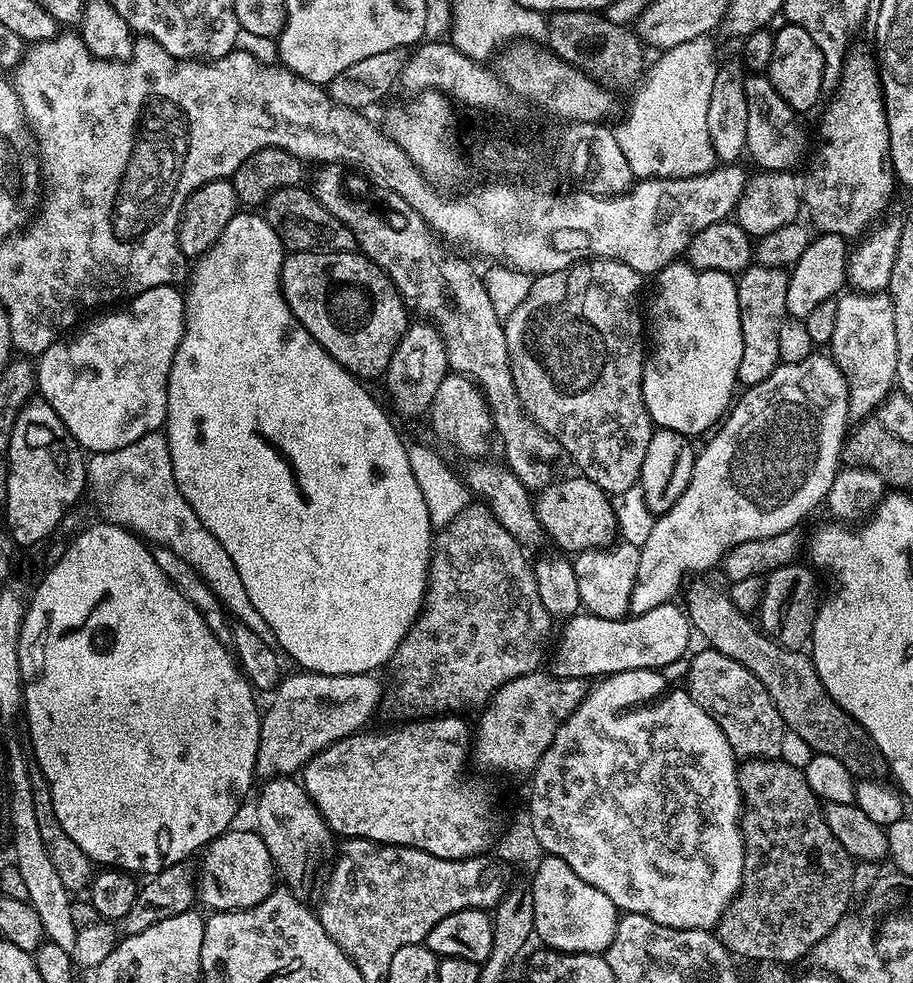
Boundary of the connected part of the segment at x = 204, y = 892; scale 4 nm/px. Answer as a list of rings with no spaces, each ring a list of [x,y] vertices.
[[[236,831],[223,832],[203,849],[204,865],[200,872],[198,868],[198,900],[208,910],[237,912],[243,908],[258,906],[258,902],[262,902],[273,892],[275,884],[272,883],[278,880],[272,855],[266,842],[262,842],[259,831]]]

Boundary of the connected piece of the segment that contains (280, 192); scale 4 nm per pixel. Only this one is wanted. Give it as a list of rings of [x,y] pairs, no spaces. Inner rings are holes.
[[[304,186],[278,189],[267,199],[262,208],[262,215],[268,221],[268,225],[278,234],[278,238],[288,252],[354,252],[357,251],[354,234],[334,214],[322,207],[311,191],[307,192]]]

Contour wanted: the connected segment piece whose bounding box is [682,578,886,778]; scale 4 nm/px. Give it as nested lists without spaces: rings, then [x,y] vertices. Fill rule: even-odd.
[[[704,578],[693,579],[691,583],[682,592],[682,597],[688,603],[686,613],[691,627],[704,635],[703,643],[707,647],[726,654],[726,658],[734,658],[734,662],[746,666],[746,670],[750,670],[754,678],[766,686],[766,694],[770,694],[778,714],[784,719],[785,729],[791,735],[793,732],[802,743],[809,744],[813,753],[821,752],[830,754],[830,758],[838,758],[838,762],[842,762],[842,766],[846,766],[853,777],[883,777],[886,772],[884,757],[864,727],[830,698],[826,686],[822,686],[822,678],[818,678],[818,670],[812,664],[811,655],[804,650],[783,648],[775,640],[768,639],[753,621],[753,625],[748,621],[751,619],[745,613],[739,612],[727,591],[719,592],[714,585],[707,584]]]

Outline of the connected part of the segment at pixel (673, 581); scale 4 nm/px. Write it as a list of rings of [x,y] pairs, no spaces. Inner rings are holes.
[[[813,354],[802,358],[802,362],[790,362],[789,364],[779,363],[776,369],[762,382],[751,385],[744,397],[737,399],[731,405],[730,411],[723,417],[722,423],[707,437],[708,445],[704,449],[695,453],[692,462],[692,473],[688,479],[686,490],[682,490],[680,496],[675,497],[667,505],[663,514],[657,515],[653,522],[653,530],[650,532],[644,545],[640,546],[640,557],[638,558],[638,578],[634,578],[634,590],[630,594],[630,604],[628,611],[631,615],[636,616],[645,614],[646,611],[652,610],[656,606],[669,603],[681,591],[685,583],[684,576],[691,577],[693,574],[704,574],[707,568],[712,568],[723,561],[724,556],[738,542],[750,542],[751,540],[761,540],[774,534],[791,532],[800,524],[816,507],[823,505],[828,498],[830,482],[834,482],[837,472],[842,467],[842,449],[844,447],[844,437],[846,435],[847,422],[850,422],[848,414],[848,383],[842,374],[842,370],[833,362],[831,355]]]

